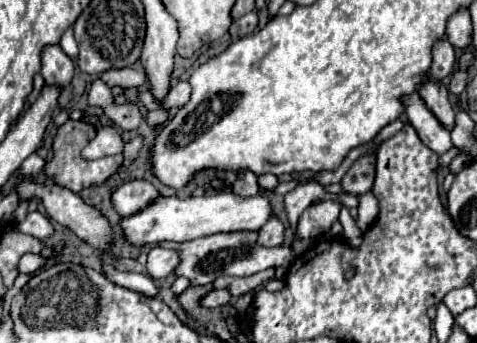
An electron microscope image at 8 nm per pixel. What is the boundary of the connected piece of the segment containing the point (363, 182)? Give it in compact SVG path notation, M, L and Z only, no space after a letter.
M365 155L353 163L353 167L343 177L341 185L347 193L357 195L357 193L369 191L373 187L373 179L375 179L375 157Z

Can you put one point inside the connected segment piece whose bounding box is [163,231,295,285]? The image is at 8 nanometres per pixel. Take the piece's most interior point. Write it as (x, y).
(238, 254)

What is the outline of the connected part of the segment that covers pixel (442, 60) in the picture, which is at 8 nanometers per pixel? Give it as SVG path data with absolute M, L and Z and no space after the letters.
M443 35L433 45L433 63L431 63L433 79L445 79L447 75L451 75L453 73L453 65L455 65L455 49L449 43L447 35Z

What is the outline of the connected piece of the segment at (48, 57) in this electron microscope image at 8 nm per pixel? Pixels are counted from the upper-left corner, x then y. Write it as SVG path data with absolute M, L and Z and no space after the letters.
M45 45L41 51L41 75L51 85L69 85L73 77L73 61L63 53L63 49L55 45Z

